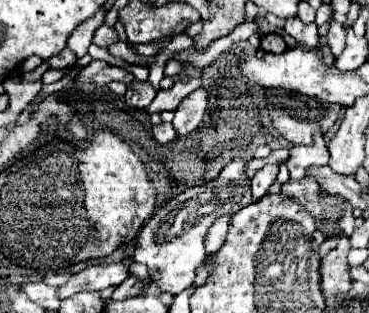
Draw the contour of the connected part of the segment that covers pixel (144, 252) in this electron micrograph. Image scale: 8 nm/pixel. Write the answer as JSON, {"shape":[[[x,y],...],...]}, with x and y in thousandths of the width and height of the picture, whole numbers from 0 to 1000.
{"shape":[[[667,508],[623,514],[585,572],[515,597],[499,617],[477,623],[444,661],[434,661],[385,725],[369,764],[363,834],[396,840],[412,885],[423,898],[439,898],[455,936],[482,942],[488,930],[499,930],[526,904],[531,859],[558,827],[553,757],[564,732],[580,719],[585,700],[618,687],[623,668],[645,655],[656,623],[678,604],[678,565],[667,559],[667,527],[672,527]]]}

